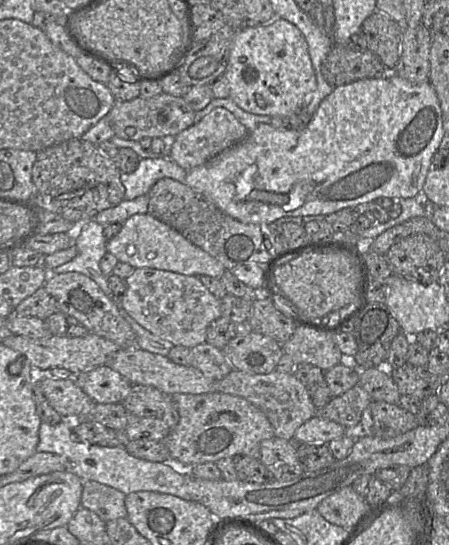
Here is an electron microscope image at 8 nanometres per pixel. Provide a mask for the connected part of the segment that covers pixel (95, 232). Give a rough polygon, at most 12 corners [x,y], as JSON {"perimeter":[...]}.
{"perimeter":[[94,220],[73,233],[71,261],[49,274],[78,272],[95,283],[107,253],[104,226]]}

